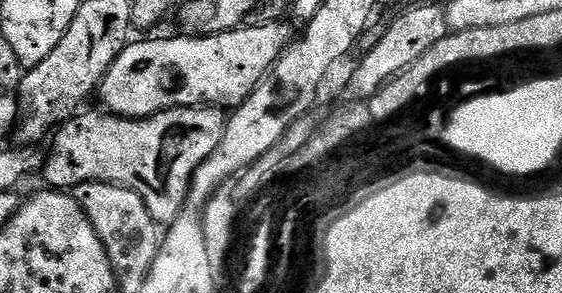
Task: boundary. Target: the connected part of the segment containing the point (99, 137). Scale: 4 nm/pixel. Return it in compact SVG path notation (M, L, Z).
M187 107L185 109L165 109L163 113L154 113L150 117L135 119L117 117L114 113L79 112L59 125L49 142L50 154L44 157L40 165L40 174L51 189L72 191L80 183L103 181L136 191L144 199L144 207L153 215L159 226L169 226L171 221L187 208L187 193L194 173L216 151L226 131L228 117L217 107Z

